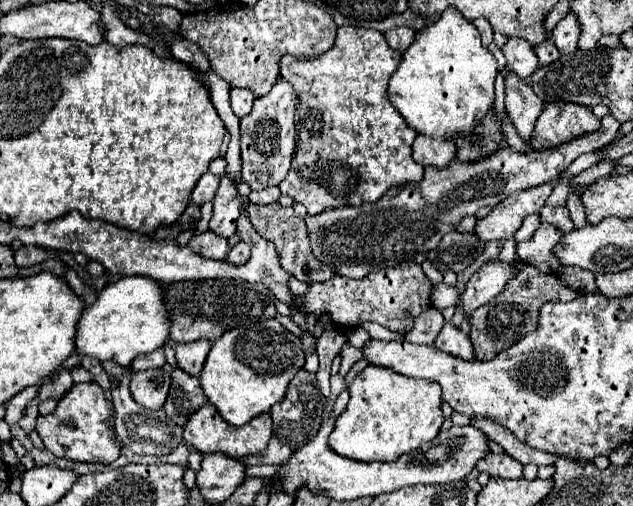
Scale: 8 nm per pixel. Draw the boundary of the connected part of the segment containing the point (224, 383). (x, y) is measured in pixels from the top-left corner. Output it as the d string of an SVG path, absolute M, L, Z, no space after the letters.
M271 318L249 330L233 328L215 340L199 380L205 396L217 412L231 426L243 426L251 418L269 412L273 404L283 400L287 384L303 368L303 364L305 352L299 336Z

